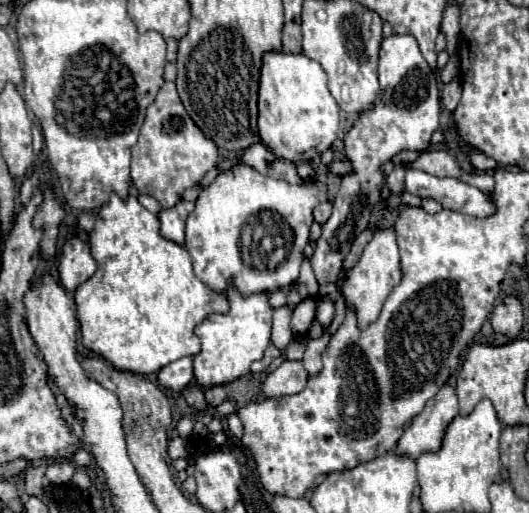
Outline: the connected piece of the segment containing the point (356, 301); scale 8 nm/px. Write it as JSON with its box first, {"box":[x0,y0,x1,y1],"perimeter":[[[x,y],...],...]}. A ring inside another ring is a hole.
{"box":[343,228,403,330],"perimeter":[[[389,228],[389,230],[375,232],[373,240],[365,246],[359,262],[347,272],[343,284],[345,306],[357,314],[357,326],[361,326],[361,330],[377,320],[387,296],[397,286],[397,282],[401,282],[401,278],[403,278],[403,270],[401,270],[399,248],[395,242],[395,230]]]}

